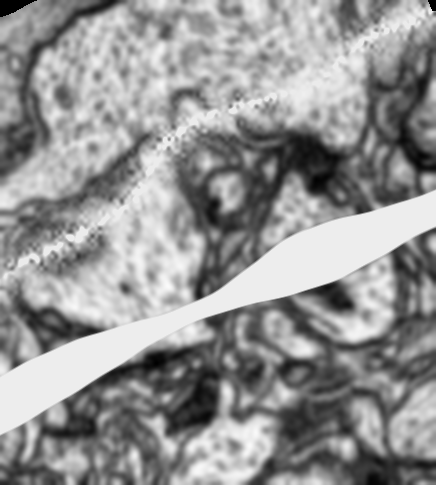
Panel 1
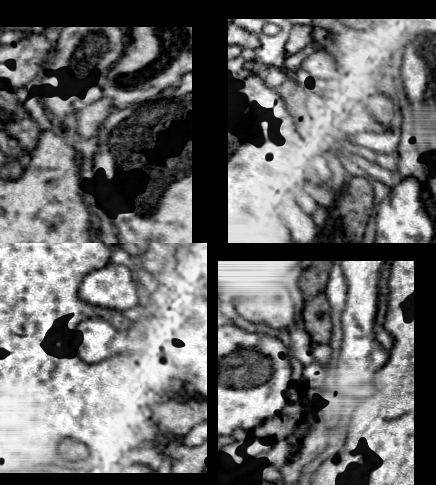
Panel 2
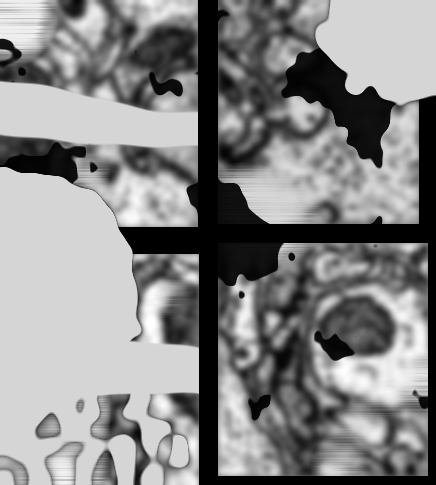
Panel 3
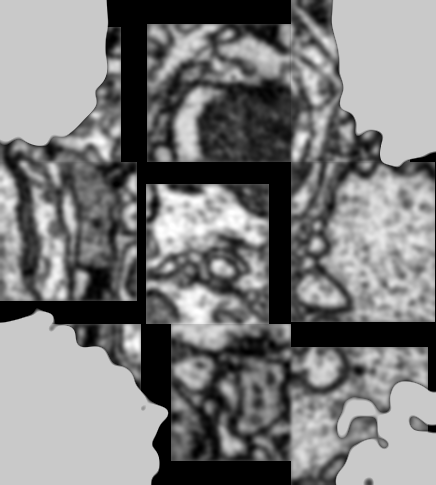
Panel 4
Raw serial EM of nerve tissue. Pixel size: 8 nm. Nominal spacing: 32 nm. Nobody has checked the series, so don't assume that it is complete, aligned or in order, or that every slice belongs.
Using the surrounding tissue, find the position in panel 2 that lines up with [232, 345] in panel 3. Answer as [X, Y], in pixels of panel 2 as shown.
[369, 376]

